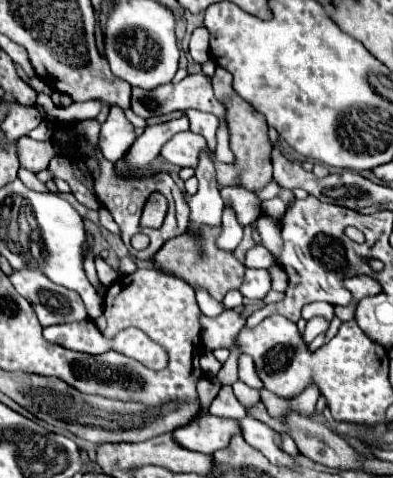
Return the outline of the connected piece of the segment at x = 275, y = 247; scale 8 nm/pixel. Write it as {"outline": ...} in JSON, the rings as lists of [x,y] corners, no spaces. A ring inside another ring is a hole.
{"outline":[[[262,215],[260,223],[258,223],[258,231],[262,235],[262,241],[264,241],[264,247],[270,249],[270,253],[276,257],[282,249],[282,239],[280,239],[280,231],[278,231],[278,225],[272,223],[272,217],[266,217]]]}

